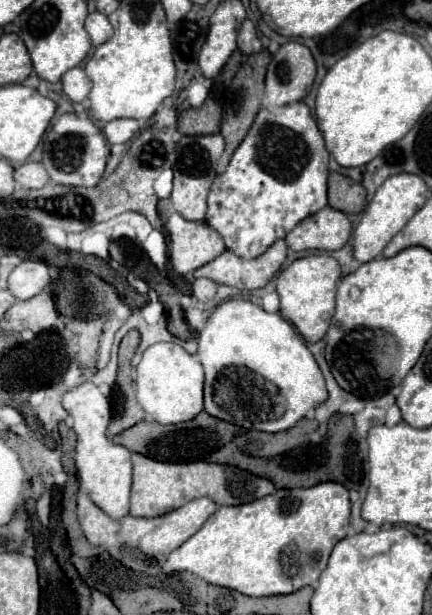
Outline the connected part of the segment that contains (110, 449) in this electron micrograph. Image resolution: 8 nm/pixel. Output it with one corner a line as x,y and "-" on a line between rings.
82,383
76,389
68,391
62,401
64,409
74,417
74,431
78,435
76,443
76,467
78,467
78,479
80,485
86,489
90,499
102,511
106,511
112,519
120,519
122,515
128,515
130,509
130,485
132,485
132,453
122,447
114,445
106,437
106,427
110,423
110,403
100,393
100,389
94,383

